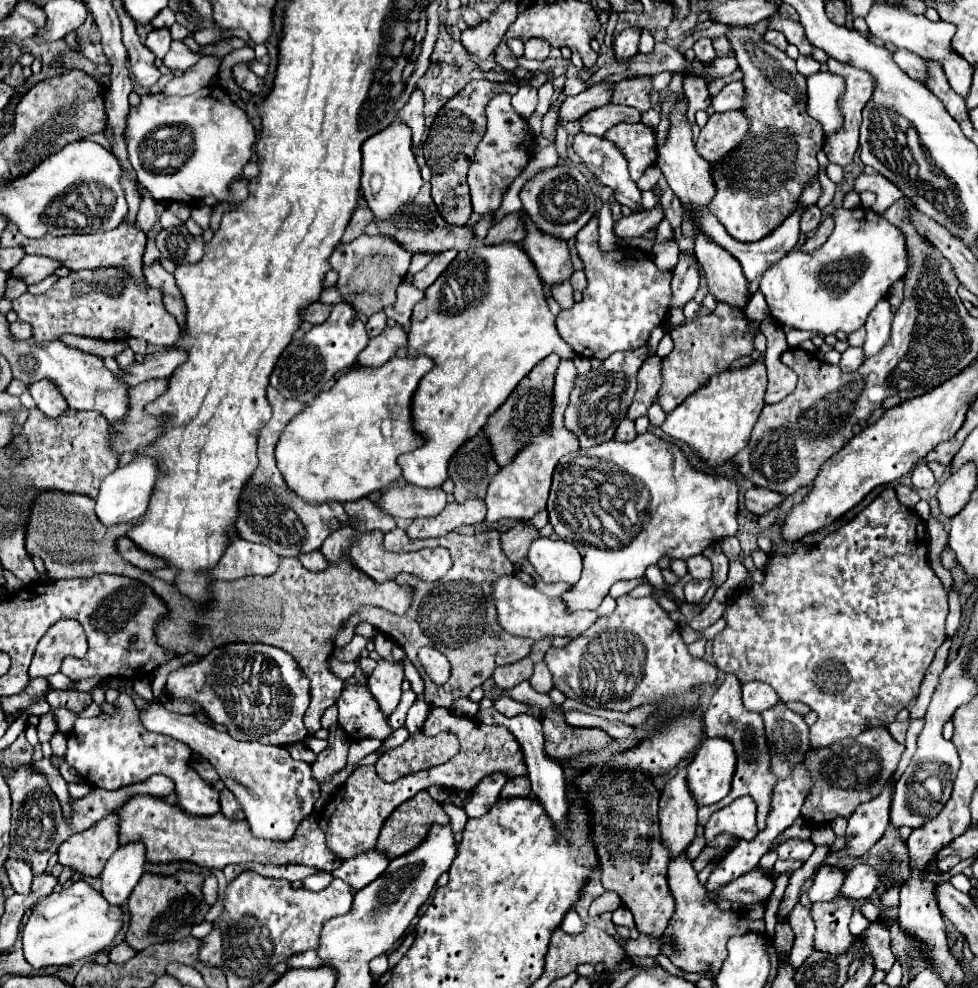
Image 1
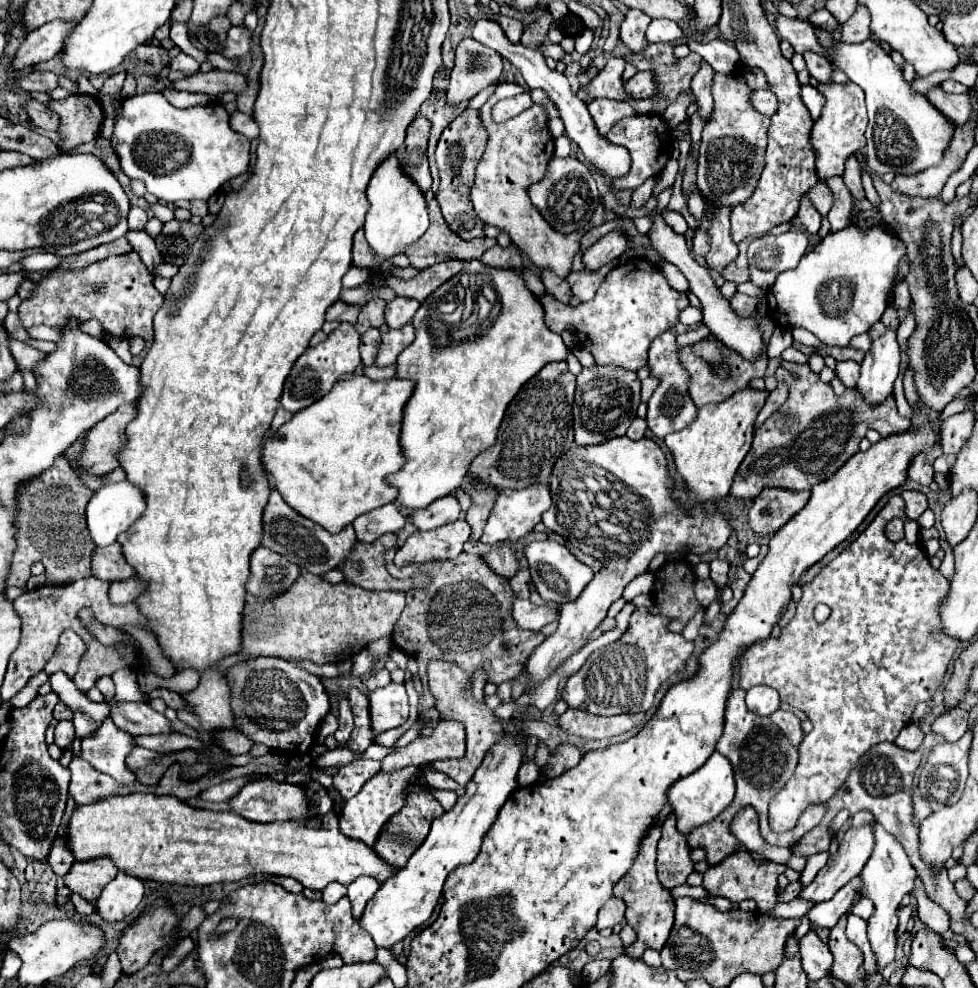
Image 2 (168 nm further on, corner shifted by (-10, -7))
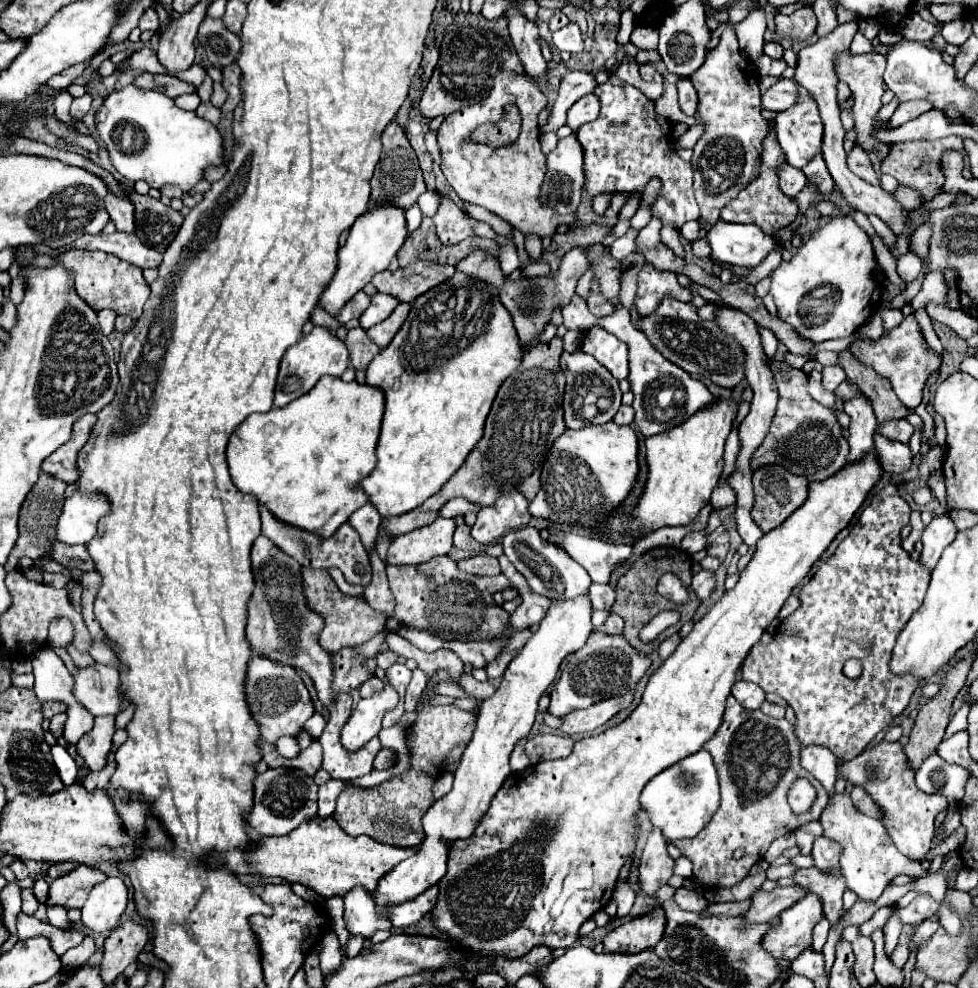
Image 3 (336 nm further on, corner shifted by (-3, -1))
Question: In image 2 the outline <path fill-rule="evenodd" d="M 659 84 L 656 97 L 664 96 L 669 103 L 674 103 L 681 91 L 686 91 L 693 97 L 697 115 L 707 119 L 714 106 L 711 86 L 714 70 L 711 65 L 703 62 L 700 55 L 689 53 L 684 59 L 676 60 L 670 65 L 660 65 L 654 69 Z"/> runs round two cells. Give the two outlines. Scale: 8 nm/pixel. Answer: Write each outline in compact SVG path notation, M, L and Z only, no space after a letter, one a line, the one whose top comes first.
M695 52L684 59L676 60L670 65L660 65L654 69L659 84L656 97L664 96L669 103L674 103L681 91L690 92L692 75L700 69L703 59Z
M702 62L700 69L692 75L690 82L689 94L693 97L693 105L699 108L697 115L701 119L707 119L713 111L714 101L711 95L713 74L714 70L711 65Z

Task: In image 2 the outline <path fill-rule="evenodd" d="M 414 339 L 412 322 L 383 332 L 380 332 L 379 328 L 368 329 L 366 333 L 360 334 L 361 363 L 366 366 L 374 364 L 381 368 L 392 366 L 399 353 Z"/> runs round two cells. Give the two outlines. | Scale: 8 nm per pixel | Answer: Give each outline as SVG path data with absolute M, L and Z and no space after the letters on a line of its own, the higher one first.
M412 322L406 323L405 326L397 329L381 332L381 343L374 365L381 368L392 366L395 364L399 353L414 339L415 333Z
M379 328L368 329L366 333L360 334L360 340L361 363L366 366L375 364L375 358L381 343Z

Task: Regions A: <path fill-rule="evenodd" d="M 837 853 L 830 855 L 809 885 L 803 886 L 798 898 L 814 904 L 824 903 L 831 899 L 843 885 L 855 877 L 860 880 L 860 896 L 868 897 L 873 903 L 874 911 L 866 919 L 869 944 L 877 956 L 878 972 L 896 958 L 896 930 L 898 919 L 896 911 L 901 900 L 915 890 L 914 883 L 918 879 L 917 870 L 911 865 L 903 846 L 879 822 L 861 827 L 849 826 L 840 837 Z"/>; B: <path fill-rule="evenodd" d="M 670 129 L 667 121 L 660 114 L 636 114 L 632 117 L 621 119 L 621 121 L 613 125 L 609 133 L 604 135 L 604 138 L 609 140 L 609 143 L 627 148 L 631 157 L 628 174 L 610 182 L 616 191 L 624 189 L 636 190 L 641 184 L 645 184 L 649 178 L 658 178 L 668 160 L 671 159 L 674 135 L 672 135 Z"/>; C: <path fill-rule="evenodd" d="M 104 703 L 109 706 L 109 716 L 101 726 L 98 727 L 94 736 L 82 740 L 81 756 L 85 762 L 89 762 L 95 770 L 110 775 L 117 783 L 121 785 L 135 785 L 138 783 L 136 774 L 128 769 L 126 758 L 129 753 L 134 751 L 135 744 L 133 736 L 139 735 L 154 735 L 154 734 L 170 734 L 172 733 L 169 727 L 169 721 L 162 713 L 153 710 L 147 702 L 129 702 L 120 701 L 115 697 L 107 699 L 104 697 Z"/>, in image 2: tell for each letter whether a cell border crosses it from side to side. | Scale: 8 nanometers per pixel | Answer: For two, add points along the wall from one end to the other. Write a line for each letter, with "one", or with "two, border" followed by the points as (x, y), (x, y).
A: two, border (872, 824), (872, 850), (861, 867), (858, 876)
B: one
C: two, border (108, 718), (120, 727), (132, 736)

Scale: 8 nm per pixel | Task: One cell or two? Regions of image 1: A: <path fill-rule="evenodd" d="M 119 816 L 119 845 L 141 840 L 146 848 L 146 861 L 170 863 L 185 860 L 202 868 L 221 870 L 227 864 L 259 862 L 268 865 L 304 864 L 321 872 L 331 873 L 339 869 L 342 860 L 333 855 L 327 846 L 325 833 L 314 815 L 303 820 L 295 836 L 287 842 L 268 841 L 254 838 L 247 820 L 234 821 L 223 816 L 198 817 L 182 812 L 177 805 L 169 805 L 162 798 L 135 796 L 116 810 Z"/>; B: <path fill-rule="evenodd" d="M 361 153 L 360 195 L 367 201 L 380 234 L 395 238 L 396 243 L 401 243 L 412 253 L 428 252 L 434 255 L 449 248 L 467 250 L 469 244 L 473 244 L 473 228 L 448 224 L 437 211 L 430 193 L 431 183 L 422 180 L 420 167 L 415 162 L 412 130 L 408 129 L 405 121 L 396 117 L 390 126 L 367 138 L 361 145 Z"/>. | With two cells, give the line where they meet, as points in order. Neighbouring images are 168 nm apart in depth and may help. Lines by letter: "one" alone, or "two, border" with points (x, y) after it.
A: one
B: two, border (424, 182), (415, 197), (397, 215), (390, 219), (375, 218)

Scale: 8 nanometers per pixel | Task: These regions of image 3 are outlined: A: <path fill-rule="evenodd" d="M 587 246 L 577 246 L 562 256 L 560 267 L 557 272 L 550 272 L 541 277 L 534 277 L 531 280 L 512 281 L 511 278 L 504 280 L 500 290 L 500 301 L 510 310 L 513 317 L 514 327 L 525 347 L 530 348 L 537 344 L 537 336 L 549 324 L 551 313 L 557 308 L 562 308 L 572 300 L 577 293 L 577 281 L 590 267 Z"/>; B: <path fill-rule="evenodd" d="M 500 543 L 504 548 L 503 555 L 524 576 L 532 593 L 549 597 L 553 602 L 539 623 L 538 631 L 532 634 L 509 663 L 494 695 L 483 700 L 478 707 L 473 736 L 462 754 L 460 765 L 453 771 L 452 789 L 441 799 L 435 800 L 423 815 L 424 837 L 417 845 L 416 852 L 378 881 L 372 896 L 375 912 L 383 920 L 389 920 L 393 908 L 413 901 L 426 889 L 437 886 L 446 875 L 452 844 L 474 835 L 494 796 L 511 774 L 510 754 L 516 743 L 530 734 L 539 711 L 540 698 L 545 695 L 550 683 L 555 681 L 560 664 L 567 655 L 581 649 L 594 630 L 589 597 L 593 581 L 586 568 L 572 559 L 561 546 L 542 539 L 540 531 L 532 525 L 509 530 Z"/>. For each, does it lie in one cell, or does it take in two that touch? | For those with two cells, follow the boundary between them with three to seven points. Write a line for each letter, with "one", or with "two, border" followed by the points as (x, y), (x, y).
A: one
B: two, border (588, 594), (580, 594), (571, 599), (553, 600)

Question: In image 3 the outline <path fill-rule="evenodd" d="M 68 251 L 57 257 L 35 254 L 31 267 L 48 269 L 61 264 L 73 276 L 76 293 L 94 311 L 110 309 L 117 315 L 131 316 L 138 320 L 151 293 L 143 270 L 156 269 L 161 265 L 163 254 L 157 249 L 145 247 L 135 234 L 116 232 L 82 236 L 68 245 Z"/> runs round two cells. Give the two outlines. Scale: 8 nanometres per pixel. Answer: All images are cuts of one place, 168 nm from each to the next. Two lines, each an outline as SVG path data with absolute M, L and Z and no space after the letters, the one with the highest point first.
M116 230L116 232L107 233L97 233L93 236L82 236L68 245L68 249L81 249L88 251L105 251L105 253L112 253L114 256L120 257L120 259L127 261L130 265L139 267L139 269L156 269L161 265L163 260L163 254L161 254L157 249L152 249L145 247L144 244L140 242L135 234L122 233Z
M68 250L57 257L35 254L31 267L48 269L61 264L73 276L76 293L94 311L110 309L117 315L131 316L138 320L143 313L144 304L151 293L149 283L143 277L143 269L130 265L127 261L105 251Z

